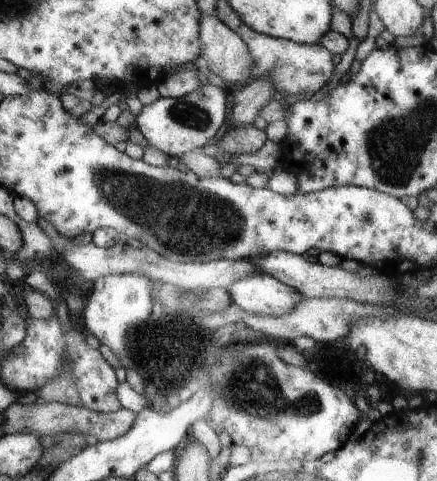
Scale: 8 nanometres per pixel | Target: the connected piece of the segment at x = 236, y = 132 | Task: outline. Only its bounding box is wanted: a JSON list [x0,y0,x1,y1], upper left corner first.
[202,125,267,158]

